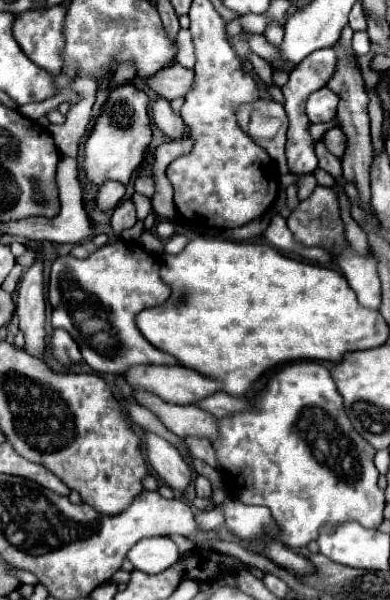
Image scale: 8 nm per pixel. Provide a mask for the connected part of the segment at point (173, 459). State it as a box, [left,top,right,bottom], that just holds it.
[144,429,192,491]

